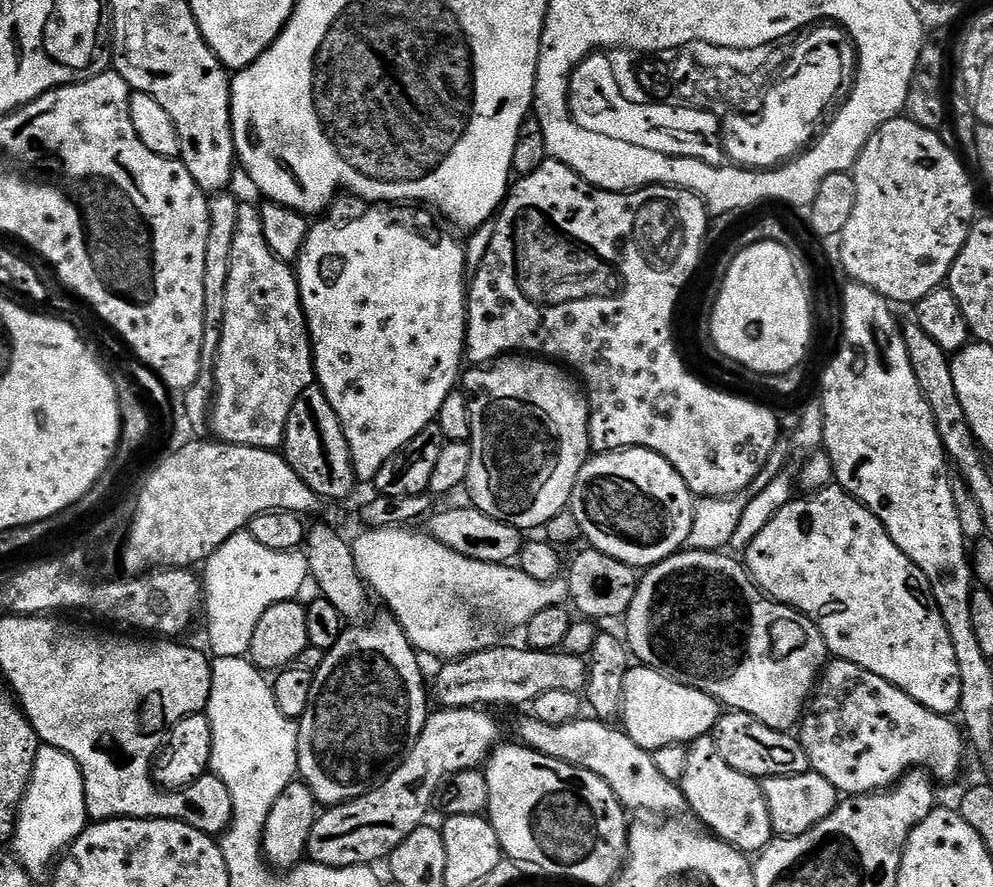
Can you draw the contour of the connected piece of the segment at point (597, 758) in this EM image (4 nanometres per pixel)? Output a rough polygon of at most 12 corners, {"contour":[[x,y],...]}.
{"contour":[[595,718],[520,724],[527,747],[614,790],[626,810],[685,811],[652,753]]}

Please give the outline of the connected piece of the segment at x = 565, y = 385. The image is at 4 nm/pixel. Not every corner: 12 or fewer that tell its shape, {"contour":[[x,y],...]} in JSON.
{"contour":[[559,363],[463,373],[471,507],[543,529],[588,463]]}

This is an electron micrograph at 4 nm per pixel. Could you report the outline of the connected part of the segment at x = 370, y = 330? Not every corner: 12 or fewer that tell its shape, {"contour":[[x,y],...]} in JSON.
{"contour":[[383,207],[308,230],[315,383],[357,481],[466,360],[464,244]]}

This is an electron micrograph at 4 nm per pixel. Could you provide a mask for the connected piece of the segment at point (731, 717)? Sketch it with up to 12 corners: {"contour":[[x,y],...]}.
{"contour":[[725,711],[710,734],[747,776],[809,771],[795,735]]}

